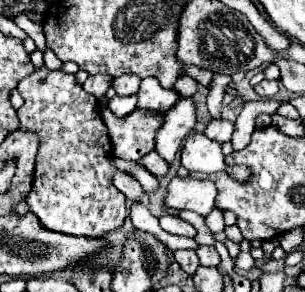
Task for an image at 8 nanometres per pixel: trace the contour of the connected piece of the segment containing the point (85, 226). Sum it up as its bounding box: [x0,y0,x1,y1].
[17,66,127,238]

